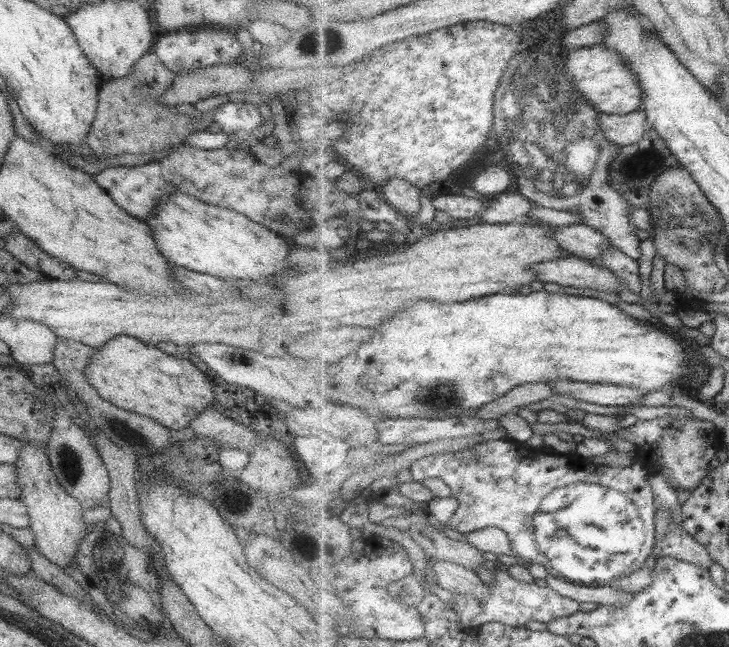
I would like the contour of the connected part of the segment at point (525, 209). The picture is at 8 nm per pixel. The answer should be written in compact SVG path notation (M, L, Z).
M514 189L490 199L488 207L482 213L485 223L510 224L523 221L532 212L536 203Z

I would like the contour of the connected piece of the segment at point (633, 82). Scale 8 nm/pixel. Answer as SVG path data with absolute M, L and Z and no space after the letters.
M597 44L574 49L566 58L566 64L575 87L586 95L599 111L626 116L643 109L647 94L642 88L641 80L631 71L633 68L629 62L615 48Z

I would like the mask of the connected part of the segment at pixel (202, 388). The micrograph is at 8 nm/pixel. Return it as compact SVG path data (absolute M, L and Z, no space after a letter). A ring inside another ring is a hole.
M117 336L115 339L109 340L102 350L98 350L94 360L88 363L86 380L104 400L110 400L112 404L126 408L130 412L150 416L158 424L172 428L172 430L188 428L190 420L196 418L214 400L214 390L212 390L214 386L212 386L210 378L204 372L200 372L190 360L174 358L154 346L142 344L140 340L136 340L132 336Z

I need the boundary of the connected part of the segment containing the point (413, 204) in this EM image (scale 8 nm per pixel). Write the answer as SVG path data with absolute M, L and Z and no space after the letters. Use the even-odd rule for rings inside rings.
M391 178L389 183L382 186L380 193L391 206L410 219L414 219L418 212L422 210L421 189L409 180Z

